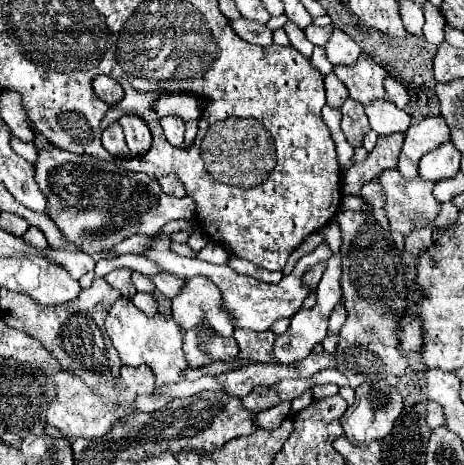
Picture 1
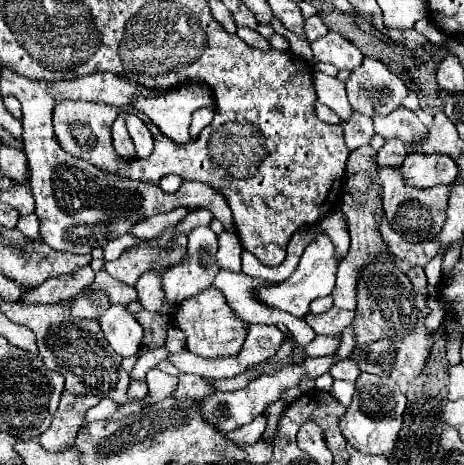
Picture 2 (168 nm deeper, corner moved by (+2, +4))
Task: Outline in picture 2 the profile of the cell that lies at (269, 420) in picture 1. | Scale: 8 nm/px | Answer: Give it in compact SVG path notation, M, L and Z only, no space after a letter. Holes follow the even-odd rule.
M262 414L260 418L254 418L248 426L240 426L240 430L232 430L232 434L226 436L234 444L254 444L262 438L264 430L266 430L266 416Z

